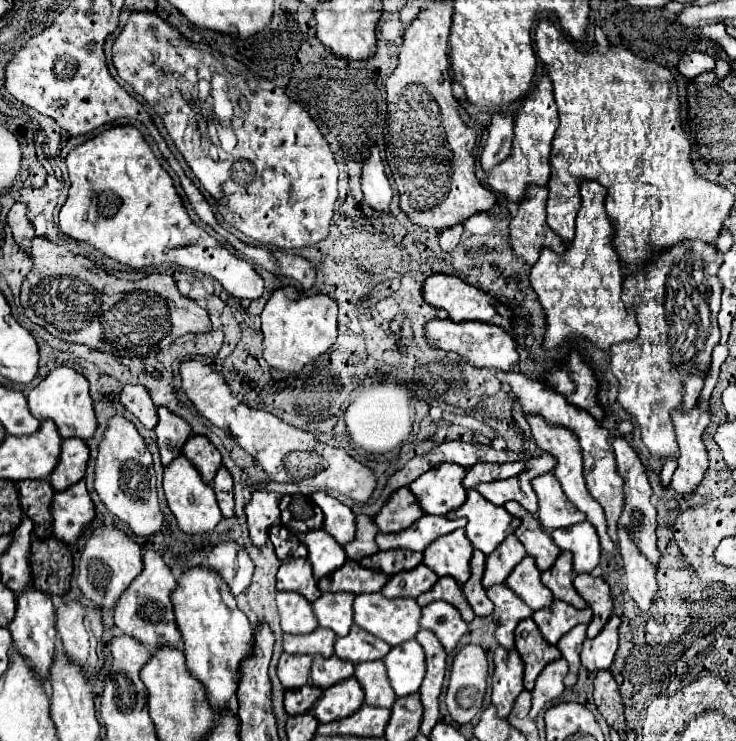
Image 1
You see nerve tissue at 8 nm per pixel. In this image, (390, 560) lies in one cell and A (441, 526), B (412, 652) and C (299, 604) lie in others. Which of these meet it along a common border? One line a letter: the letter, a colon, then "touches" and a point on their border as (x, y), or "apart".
A: touches (401, 548)
B: apart
C: apart

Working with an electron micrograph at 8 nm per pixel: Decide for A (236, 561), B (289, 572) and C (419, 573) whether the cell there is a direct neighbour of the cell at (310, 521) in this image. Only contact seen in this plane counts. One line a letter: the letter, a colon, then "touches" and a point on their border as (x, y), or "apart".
A: apart
B: apart
C: apart

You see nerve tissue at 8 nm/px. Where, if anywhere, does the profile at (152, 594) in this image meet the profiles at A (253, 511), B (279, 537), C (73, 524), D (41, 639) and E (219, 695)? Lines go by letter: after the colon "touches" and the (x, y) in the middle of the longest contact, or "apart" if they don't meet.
A: apart
B: apart
C: apart
D: apart
E: touches (174, 613)

